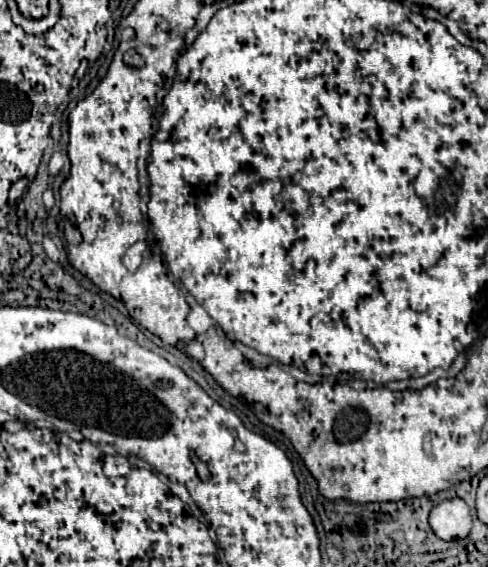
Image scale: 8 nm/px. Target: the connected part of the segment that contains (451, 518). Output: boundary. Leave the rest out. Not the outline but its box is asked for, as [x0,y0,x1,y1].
[430,499,472,541]

